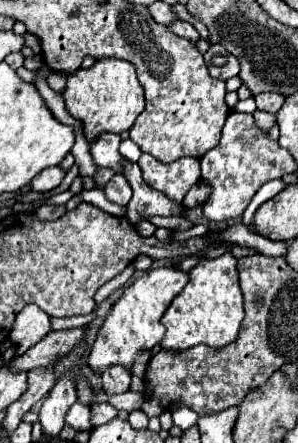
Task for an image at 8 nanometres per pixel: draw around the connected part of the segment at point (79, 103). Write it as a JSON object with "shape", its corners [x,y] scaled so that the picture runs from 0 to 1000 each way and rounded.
{"shape":[[[396,131],[322,135],[302,153],[262,153],[228,167],[215,203],[221,248],[282,275],[282,302],[295,316],[336,298],[416,298],[436,293],[470,253],[483,248],[483,199],[456,176],[450,144]]]}

